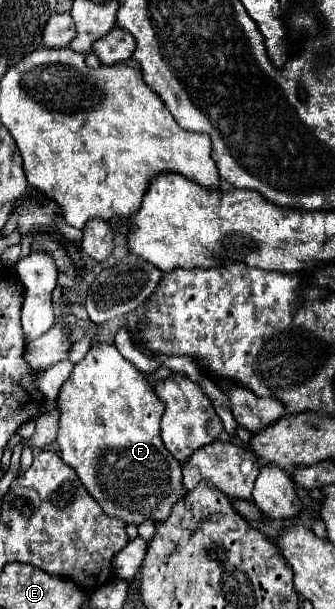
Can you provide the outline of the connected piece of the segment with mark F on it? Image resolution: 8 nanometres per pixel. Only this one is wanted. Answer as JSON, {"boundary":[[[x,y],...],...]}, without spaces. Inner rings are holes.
{"boundary":[[[96,343],[90,347],[88,355],[74,365],[70,377],[60,387],[56,403],[60,411],[60,429],[56,435],[60,457],[76,471],[82,485],[100,503],[104,513],[128,525],[140,525],[146,519],[156,523],[166,521],[172,507],[186,491],[182,487],[182,465],[166,451],[160,439],[164,403],[148,379],[126,361],[112,343]]]}

